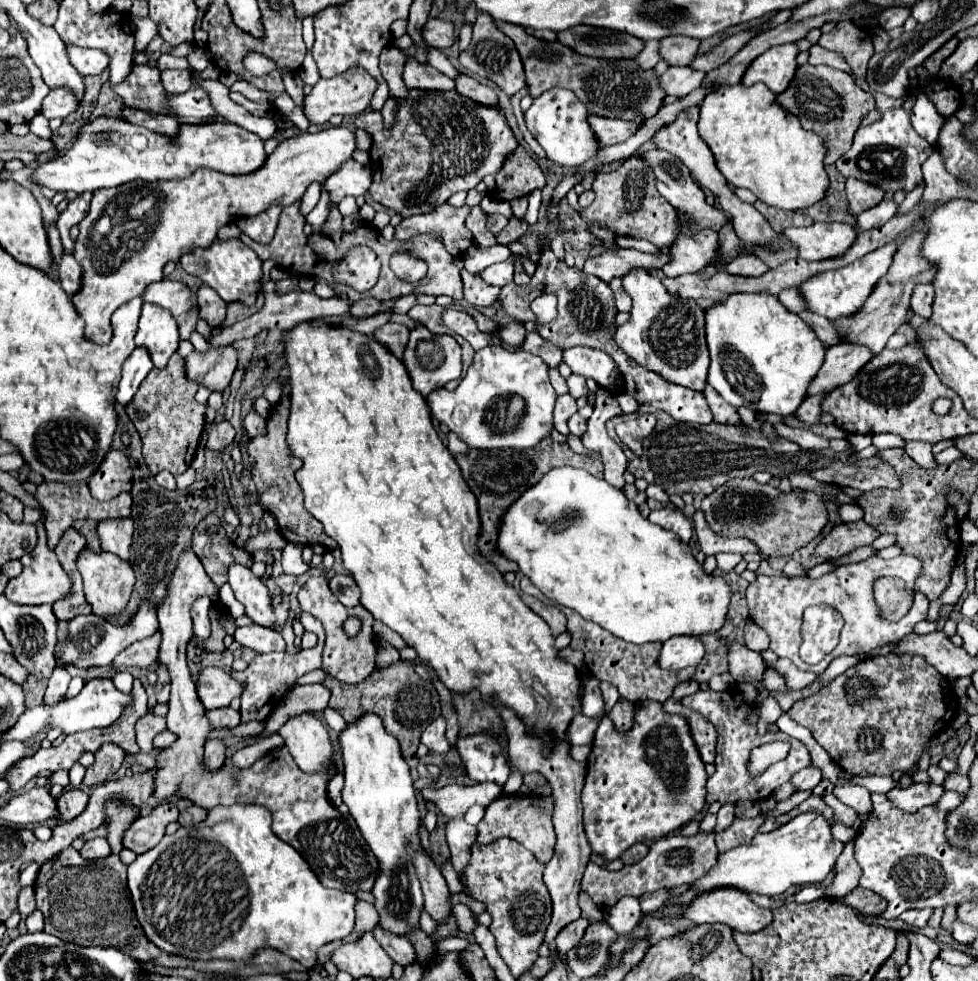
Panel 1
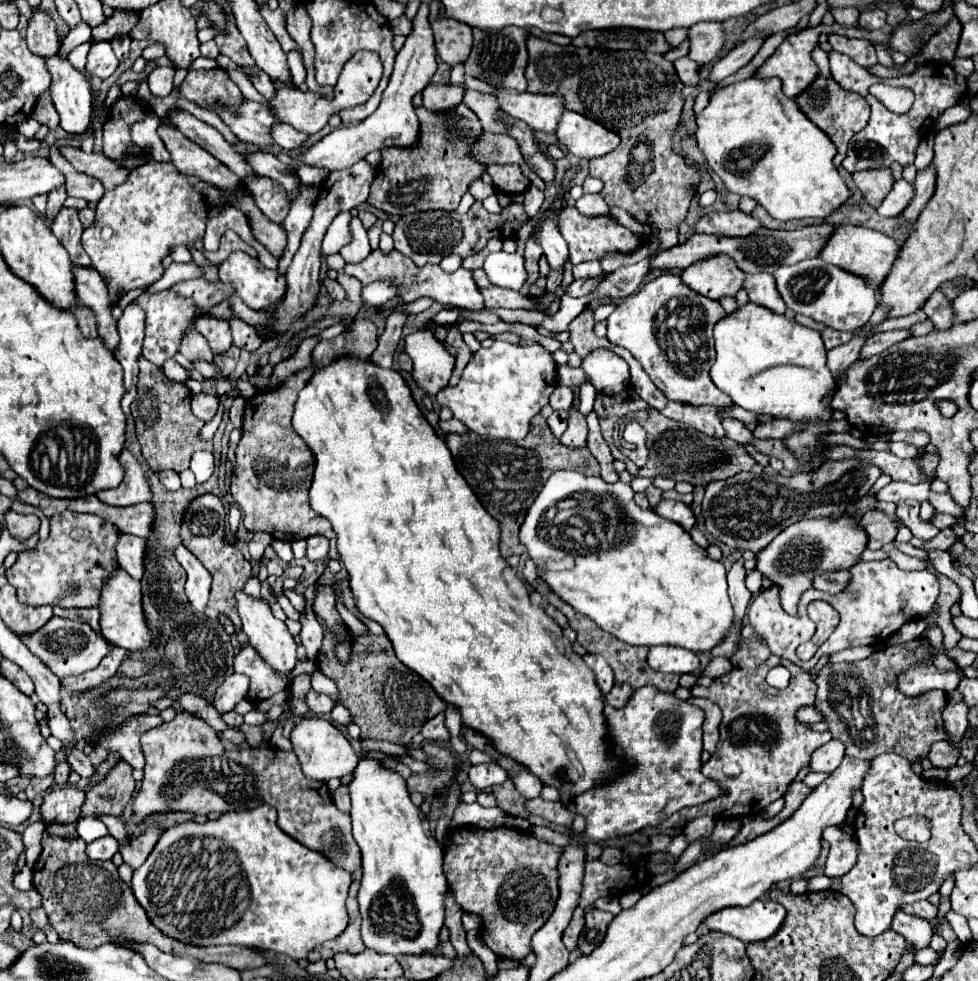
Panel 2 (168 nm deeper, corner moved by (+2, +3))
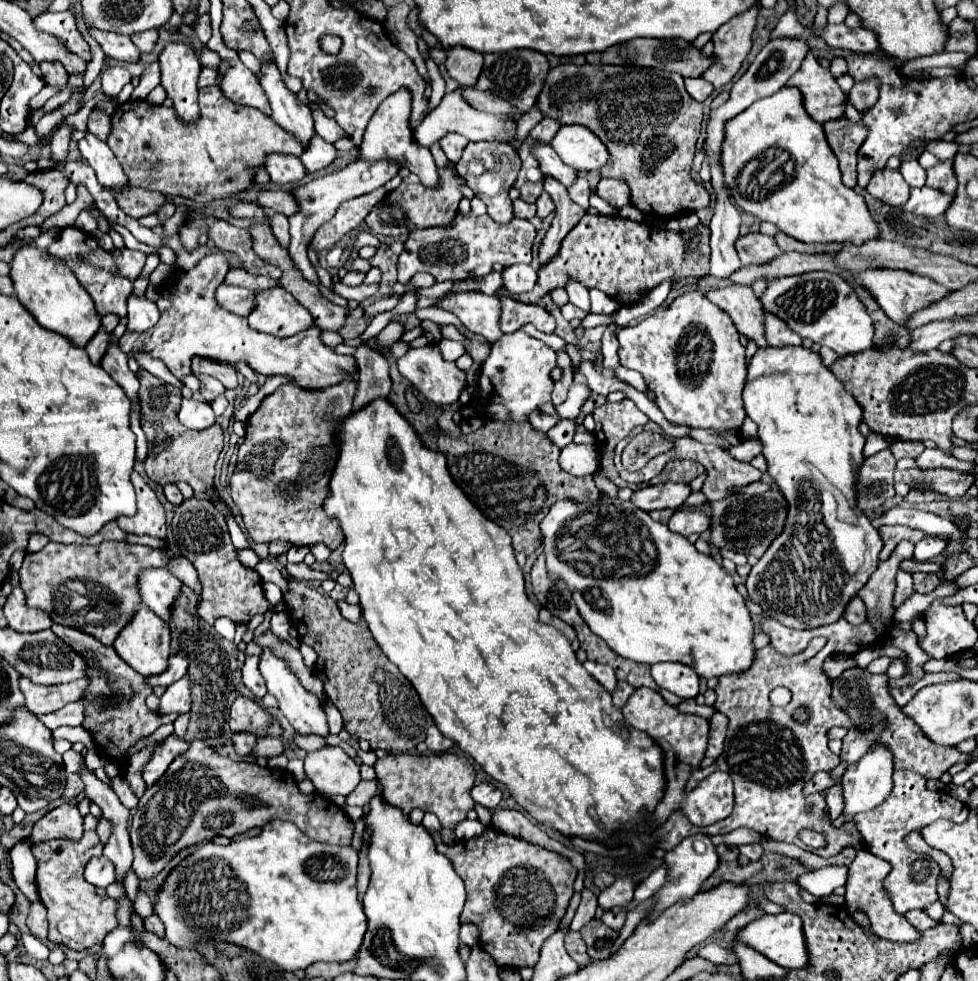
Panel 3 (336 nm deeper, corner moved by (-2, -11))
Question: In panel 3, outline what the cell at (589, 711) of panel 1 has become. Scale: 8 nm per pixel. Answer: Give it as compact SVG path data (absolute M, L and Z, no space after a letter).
M586 660L586 662L584 662L584 668L586 668L610 694L616 690L616 676L614 676L614 670L612 670L610 666Z

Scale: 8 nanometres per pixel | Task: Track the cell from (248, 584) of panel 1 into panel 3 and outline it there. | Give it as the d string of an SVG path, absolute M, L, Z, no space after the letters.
M264 646L264 648L262 648L262 654L260 654L260 666L258 666L258 670L260 670L260 674L262 674L264 680L266 680L268 692L278 698L282 714L284 714L284 716L288 718L288 722L296 728L296 732L300 732L300 734L310 734L310 732L314 732L314 734L320 734L320 736L326 736L326 734L328 734L326 714L324 714L324 710L320 708L320 700L318 700L314 694L310 694L310 692L300 684L298 676L290 670L290 664L288 664L284 658L276 656L270 648Z

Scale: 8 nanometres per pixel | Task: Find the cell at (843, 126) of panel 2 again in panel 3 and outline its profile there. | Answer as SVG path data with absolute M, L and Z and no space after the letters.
M842 116L838 120L824 122L822 128L826 132L826 140L832 152L840 160L842 182L848 188L854 188L856 186L856 152L858 152L858 146L868 136L868 126L862 120L854 124L846 116Z

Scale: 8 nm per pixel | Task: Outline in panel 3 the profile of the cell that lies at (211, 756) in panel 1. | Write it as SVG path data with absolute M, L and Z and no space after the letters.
M258 738L256 746L254 746L254 758L270 758L276 754L284 752L284 744L280 738Z

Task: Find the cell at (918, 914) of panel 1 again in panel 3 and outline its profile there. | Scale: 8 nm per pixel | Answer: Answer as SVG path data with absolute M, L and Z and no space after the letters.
M912 910L912 912L908 912L908 914L904 914L906 916L906 920L914 926L914 928L918 928L920 932L922 930L928 930L928 928L934 928L938 922L936 920L932 920L924 910Z

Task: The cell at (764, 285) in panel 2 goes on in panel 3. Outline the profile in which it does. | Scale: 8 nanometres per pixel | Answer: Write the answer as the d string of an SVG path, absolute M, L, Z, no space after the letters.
M764 310L764 336L766 342L772 346L786 346L786 344L798 346L802 342L802 338L796 332L792 332L784 320L776 318L768 310Z

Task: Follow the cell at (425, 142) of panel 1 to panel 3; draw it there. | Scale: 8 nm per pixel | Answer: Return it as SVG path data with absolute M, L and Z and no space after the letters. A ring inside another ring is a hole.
M454 164L438 168L438 186L426 188L420 184L416 174L410 174L402 180L402 184L388 192L386 198L368 214L366 224L372 228L374 234L382 234L388 238L398 238L410 234L416 228L432 228L432 226L448 226L458 214L458 202L462 200L462 186L464 180L458 178L454 172ZM460 180L460 182L458 182Z

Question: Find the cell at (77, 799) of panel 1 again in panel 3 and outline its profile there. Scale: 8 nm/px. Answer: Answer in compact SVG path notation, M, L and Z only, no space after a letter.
M66 802L54 810L50 810L46 816L42 816L32 830L30 840L34 844L54 840L54 838L68 838L68 840L80 840L82 838L82 824L84 818L78 812L76 804Z

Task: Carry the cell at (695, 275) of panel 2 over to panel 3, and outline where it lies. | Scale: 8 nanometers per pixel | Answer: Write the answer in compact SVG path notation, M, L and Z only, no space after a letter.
M732 284L726 288L712 288L706 292L706 298L732 318L740 334L756 340L758 346L768 346L764 340L762 304L750 286Z

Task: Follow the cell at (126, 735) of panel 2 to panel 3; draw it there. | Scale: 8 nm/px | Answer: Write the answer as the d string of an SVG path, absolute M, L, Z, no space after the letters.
M170 734L166 740L162 740L160 744L154 746L154 752L150 756L150 760L144 764L144 782L148 786L152 786L168 768L168 762L176 756L182 754L188 748L188 742Z

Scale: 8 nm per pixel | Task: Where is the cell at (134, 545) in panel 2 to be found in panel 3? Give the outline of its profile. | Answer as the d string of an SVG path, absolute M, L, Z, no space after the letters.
M146 568L138 574L138 590L142 602L168 622L168 606L172 606L172 598L180 590L180 580L164 568Z

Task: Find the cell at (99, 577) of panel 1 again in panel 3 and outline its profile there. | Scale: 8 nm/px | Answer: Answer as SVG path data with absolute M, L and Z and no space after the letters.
M140 602L136 606L136 612L134 612L132 620L124 626L124 630L114 640L114 650L138 674L142 674L142 676L160 674L160 672L166 670L168 656L170 656L170 630L168 630L168 624L162 622L160 616L152 614L152 610L148 610L144 606L144 602Z

